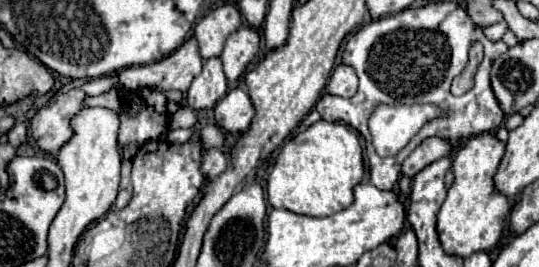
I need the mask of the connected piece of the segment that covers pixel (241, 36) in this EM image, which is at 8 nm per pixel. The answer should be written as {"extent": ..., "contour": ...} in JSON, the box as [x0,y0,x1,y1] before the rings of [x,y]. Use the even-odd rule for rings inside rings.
{"extent":[220,26,260,82],"contour":[[[242,26],[240,30],[228,36],[220,56],[228,82],[238,82],[238,78],[244,74],[246,66],[252,62],[258,50],[260,50],[260,36],[250,26]]]}

